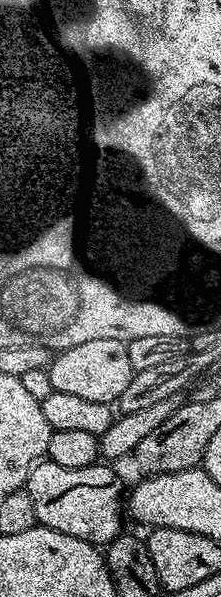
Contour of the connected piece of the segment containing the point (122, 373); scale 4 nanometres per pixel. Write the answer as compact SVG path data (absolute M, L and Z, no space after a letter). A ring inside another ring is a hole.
M101 337L99 341L82 341L82 345L74 345L74 349L59 352L49 362L46 370L52 390L71 393L83 397L86 401L102 401L109 405L119 401L134 374L127 342L114 337Z

